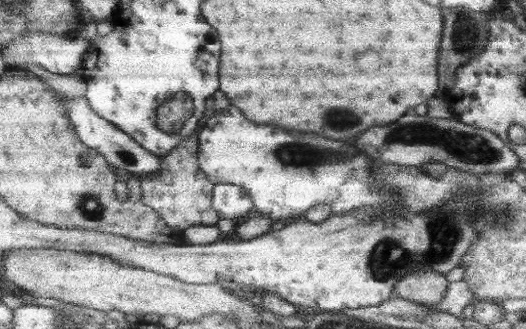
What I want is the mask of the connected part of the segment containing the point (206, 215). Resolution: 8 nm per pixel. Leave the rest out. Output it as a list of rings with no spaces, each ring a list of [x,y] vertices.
[[[200,132],[181,141],[173,152],[161,157],[160,172],[139,177],[142,181],[142,202],[155,208],[178,232],[193,226],[217,226],[222,219],[214,205],[217,184],[200,165]]]

